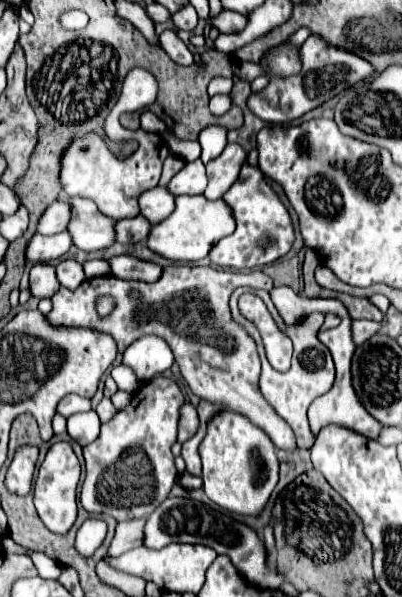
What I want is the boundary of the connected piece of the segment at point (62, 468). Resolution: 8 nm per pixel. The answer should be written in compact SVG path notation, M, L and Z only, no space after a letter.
M68 442L52 444L40 470L38 470L38 478L36 478L36 486L34 486L34 504L36 504L40 520L54 534L66 534L76 522L76 514L78 514L76 488L78 488L78 482L80 482L80 462L78 462L72 446Z

